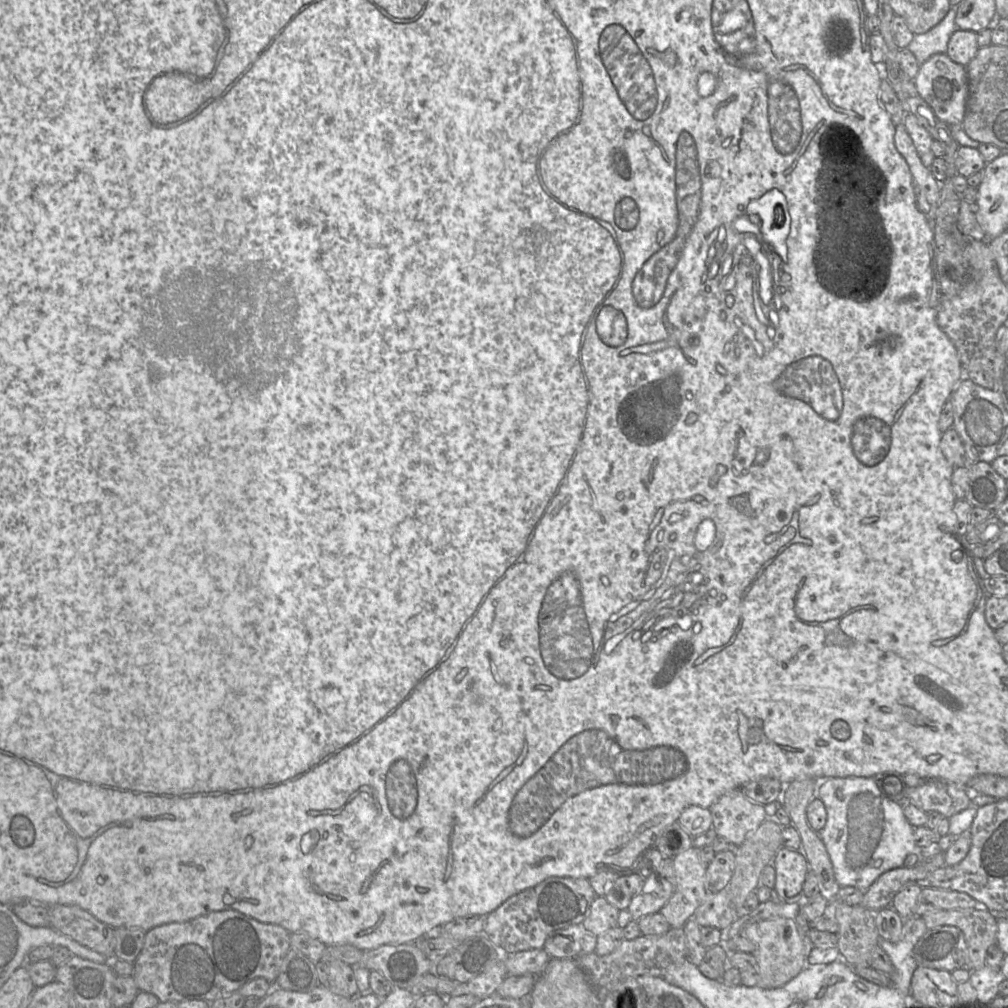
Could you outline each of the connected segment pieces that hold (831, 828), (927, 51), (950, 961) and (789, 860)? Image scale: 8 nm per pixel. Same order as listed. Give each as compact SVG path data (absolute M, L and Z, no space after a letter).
M873 777L830 778L820 787L819 796L826 807L827 821L818 833L833 865L836 888L852 886L865 894L880 875L902 867L909 854L918 853L914 842L915 828L905 817L903 804L884 798Z
M951 7L945 18L935 27L923 34L914 35L907 47L922 65L936 54L945 54L949 40L957 28L955 23L956 7Z
M955 926L928 929L913 949L918 966L953 970L965 967L968 949L964 934Z
M782 846L776 853L772 865L776 871L774 895L777 900L786 900L803 890L809 865L801 850Z

